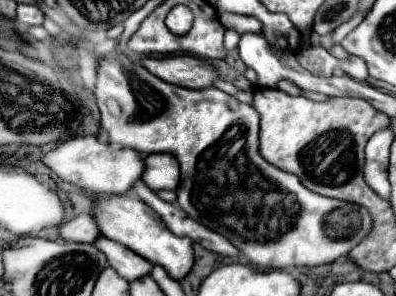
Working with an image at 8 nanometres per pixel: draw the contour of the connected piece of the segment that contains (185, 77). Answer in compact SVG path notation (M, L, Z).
M171 55L171 57L143 57L141 65L151 71L155 77L165 83L187 87L187 89L205 89L211 87L217 73L215 69L197 57L191 55Z

